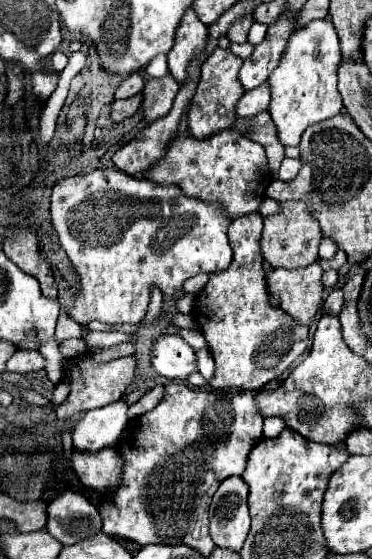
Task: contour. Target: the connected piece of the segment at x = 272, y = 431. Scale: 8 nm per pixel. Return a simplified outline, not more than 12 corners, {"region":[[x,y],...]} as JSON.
{"region":[[264,418],[264,438],[276,438],[286,424]]}

